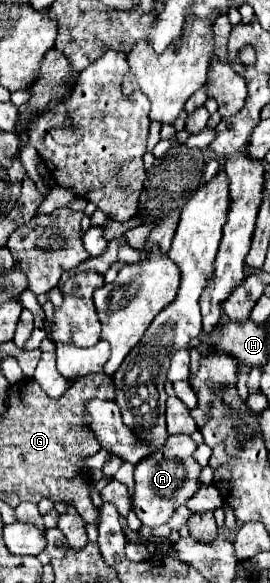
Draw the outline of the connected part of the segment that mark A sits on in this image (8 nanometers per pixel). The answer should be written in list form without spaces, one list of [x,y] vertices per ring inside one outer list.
[[[173,434],[167,438],[159,454],[151,454],[149,458],[143,458],[135,466],[135,494],[133,494],[135,508],[133,512],[145,526],[155,528],[155,526],[169,522],[175,508],[179,508],[181,504],[187,504],[187,500],[201,488],[201,482],[199,482],[201,466],[193,458],[195,450],[197,450],[197,444],[191,440],[191,436]]]

